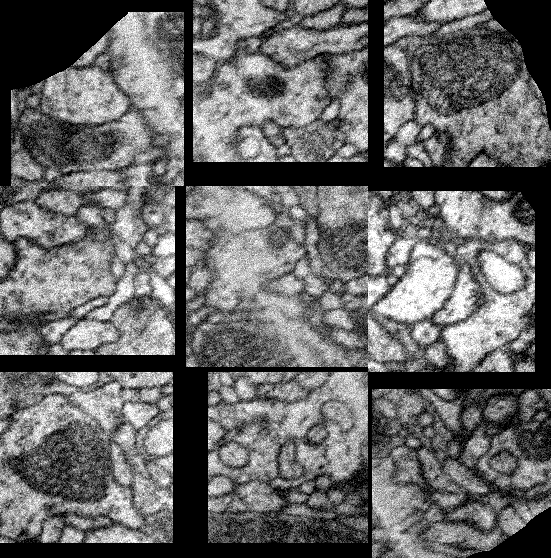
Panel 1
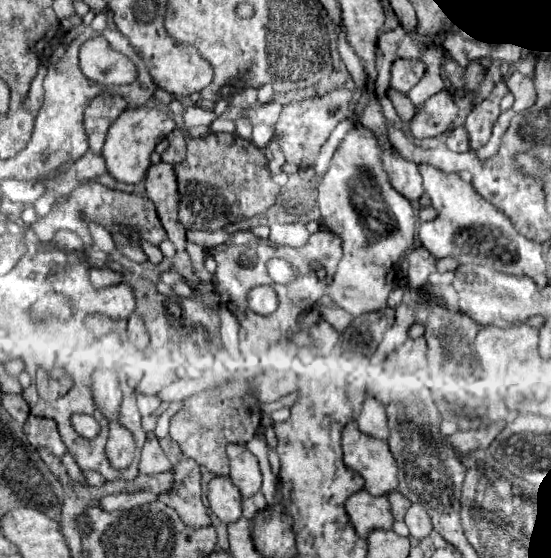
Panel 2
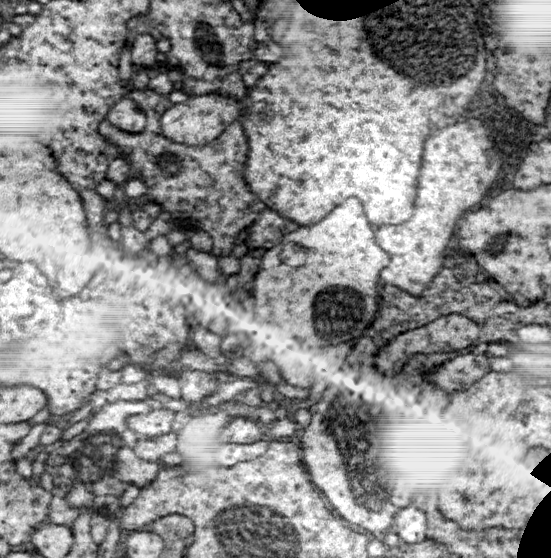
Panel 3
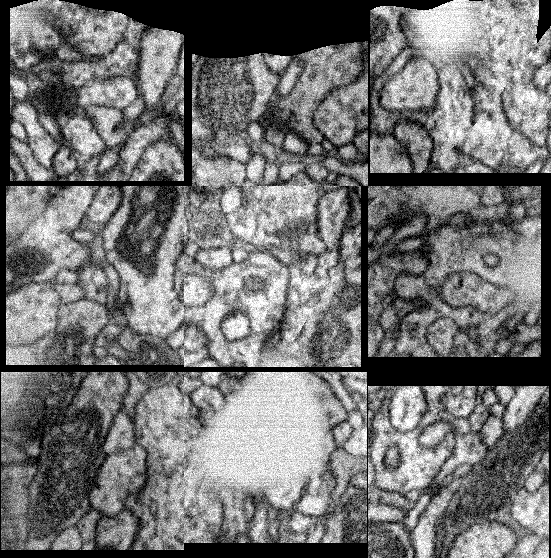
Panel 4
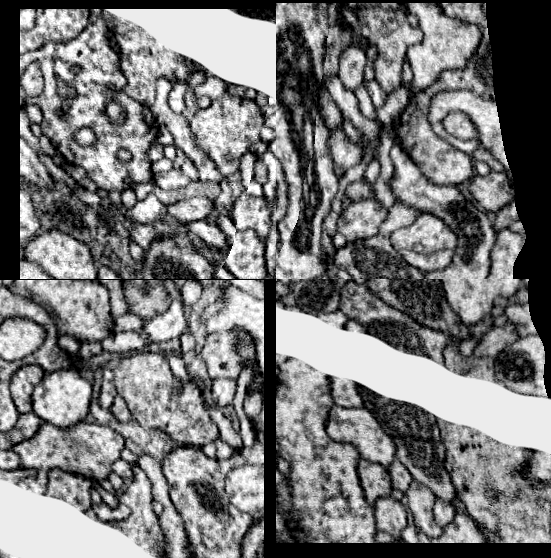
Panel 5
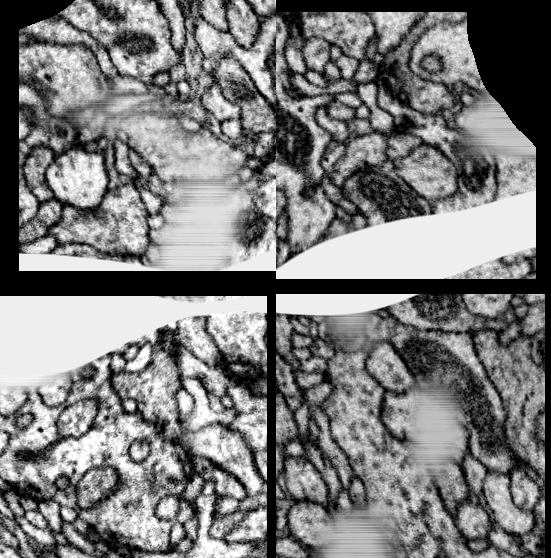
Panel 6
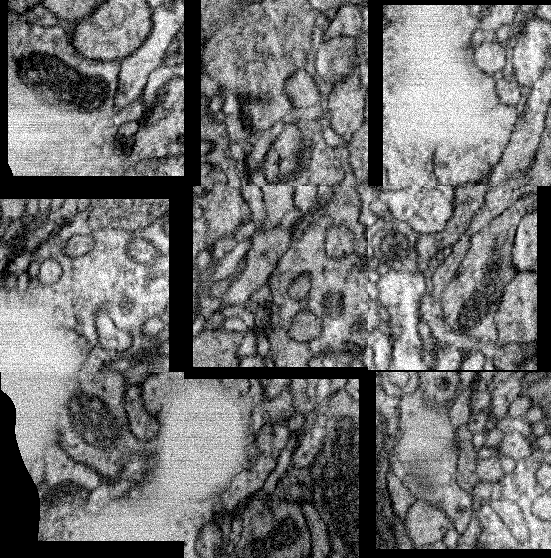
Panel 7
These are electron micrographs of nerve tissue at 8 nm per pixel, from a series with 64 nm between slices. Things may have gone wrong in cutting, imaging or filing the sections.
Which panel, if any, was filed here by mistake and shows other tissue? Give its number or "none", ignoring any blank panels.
3

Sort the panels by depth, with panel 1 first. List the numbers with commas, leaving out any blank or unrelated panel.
1, 2, 4, 5, 6, 7

